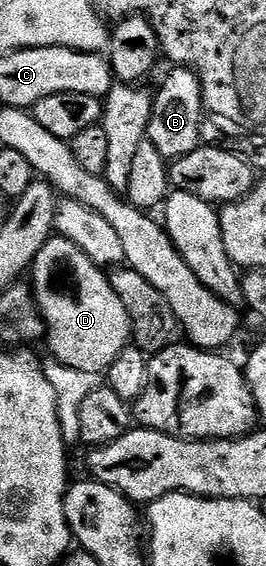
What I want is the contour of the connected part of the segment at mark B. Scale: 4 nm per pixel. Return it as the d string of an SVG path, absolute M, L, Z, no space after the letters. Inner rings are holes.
M177 65L165 79L161 88L156 88L151 109L151 125L147 141L159 149L166 161L187 157L196 147L202 146L201 122L205 119L201 78L192 67Z

